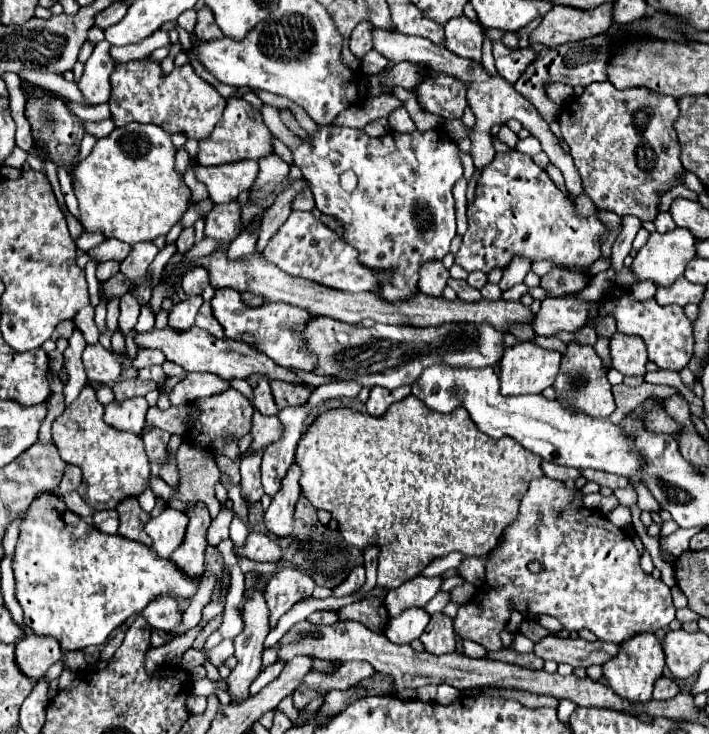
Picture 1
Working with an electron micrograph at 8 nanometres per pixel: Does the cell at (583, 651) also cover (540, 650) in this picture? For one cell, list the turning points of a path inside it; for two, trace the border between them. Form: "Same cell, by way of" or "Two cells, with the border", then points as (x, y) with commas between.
Same cell, by way of (582, 652), (552, 643)

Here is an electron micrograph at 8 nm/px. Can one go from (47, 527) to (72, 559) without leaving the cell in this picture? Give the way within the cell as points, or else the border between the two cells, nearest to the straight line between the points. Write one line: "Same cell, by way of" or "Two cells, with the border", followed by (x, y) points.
Same cell, by way of (56, 543)

